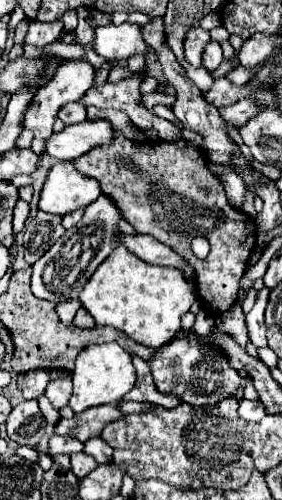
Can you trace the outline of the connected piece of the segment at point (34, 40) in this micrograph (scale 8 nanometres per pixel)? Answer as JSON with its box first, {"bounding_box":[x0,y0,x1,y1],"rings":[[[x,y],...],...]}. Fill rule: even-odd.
{"bounding_box":[26,20,64,46],"rings":[[[32,20],[28,26],[28,36],[26,36],[26,44],[32,46],[48,46],[54,40],[58,40],[58,36],[62,34],[64,24],[62,20],[54,20],[54,22],[38,22]]]}

